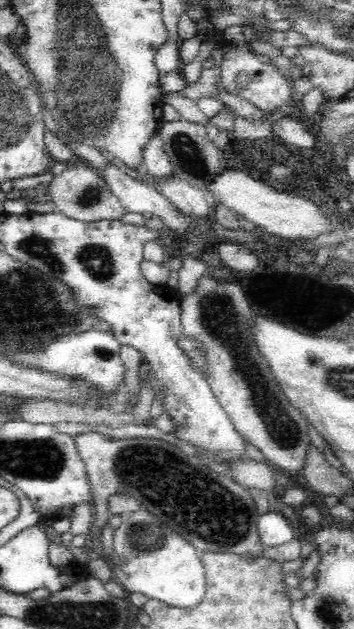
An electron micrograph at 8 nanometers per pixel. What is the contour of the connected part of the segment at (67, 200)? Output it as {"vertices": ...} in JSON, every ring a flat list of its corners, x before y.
{"vertices":[[76,159,66,163,66,169,49,183,51,201,56,204,56,211,76,221,93,222,105,220,121,220,127,213,120,200,113,195,103,177,88,163]]}

